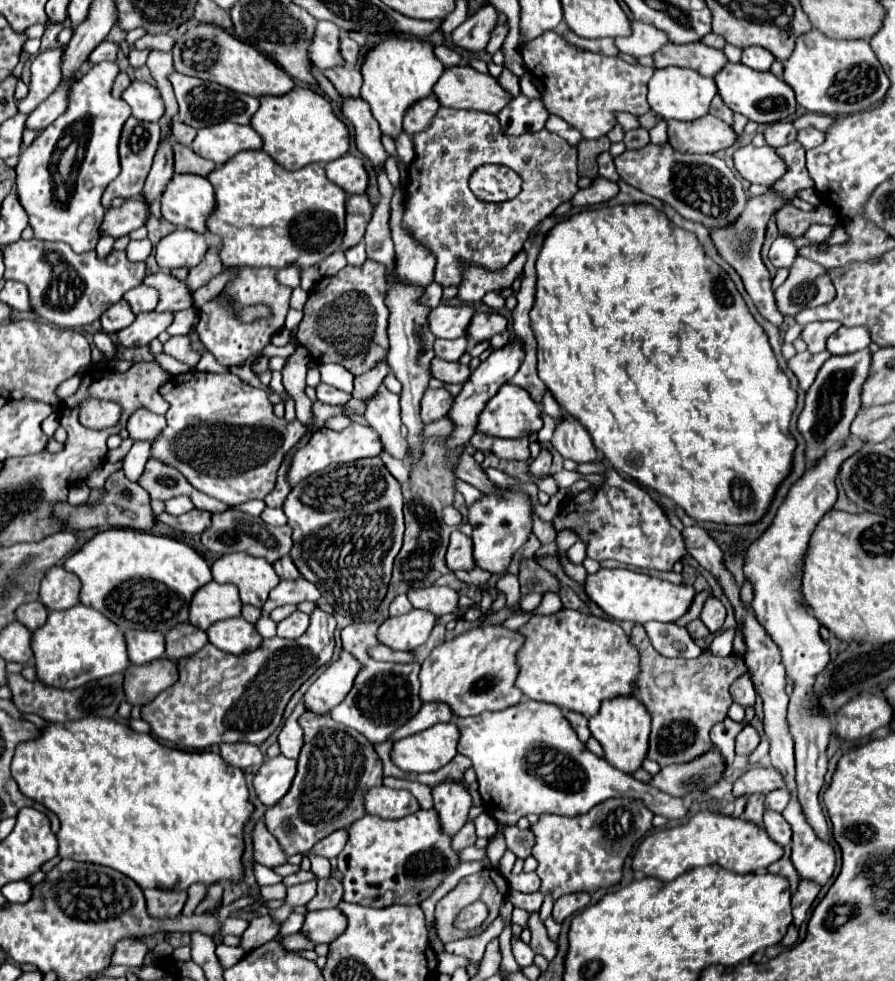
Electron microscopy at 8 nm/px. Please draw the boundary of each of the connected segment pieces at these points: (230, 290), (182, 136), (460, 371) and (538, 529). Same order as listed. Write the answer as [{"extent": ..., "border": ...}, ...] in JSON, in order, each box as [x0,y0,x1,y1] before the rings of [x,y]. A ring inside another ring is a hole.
[{"extent":[196,267,292,367],"border":[[[232,267],[232,271],[234,271],[234,279],[230,279],[226,287],[222,289],[224,295],[206,303],[198,311],[198,325],[196,325],[200,341],[224,367],[232,367],[232,365],[246,361],[248,357],[260,353],[262,347],[270,343],[270,337],[284,327],[290,293],[292,293],[290,287],[282,287],[276,281],[274,269]],[[248,305],[268,305],[272,311],[270,321],[252,321],[250,325],[244,325],[242,321],[238,321],[238,309],[244,309]]]},{"extent":[172,119,196,145],"border":[[[178,119],[172,125],[172,133],[174,133],[174,139],[182,145],[190,145],[196,137],[196,129],[192,129],[188,125],[182,125],[182,121],[178,121]]]},{"extent":[430,357,470,383],"border":[[[434,357],[430,361],[430,373],[432,373],[432,377],[436,377],[444,383],[464,383],[470,377],[468,365],[460,365],[458,361],[456,363],[442,361],[438,357]]]},{"extent":[532,513,556,543],"border":[[[536,513],[532,515],[532,521],[534,521],[532,533],[534,533],[542,543],[552,543],[552,541],[556,539],[556,529],[554,529],[552,521],[542,521]]]}]

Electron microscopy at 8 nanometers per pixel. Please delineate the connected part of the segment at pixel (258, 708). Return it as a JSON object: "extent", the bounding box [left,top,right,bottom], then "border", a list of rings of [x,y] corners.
{"extent":[142,603,336,749],"border":[[[316,603],[314,611],[310,613],[310,625],[308,625],[306,633],[298,639],[278,639],[278,637],[264,639],[256,651],[242,653],[238,657],[232,653],[224,653],[208,643],[196,655],[184,657],[178,661],[180,679],[166,691],[162,691],[156,699],[152,699],[150,703],[146,703],[142,707],[142,719],[152,725],[154,735],[158,735],[160,739],[166,739],[182,749],[204,749],[204,747],[210,747],[210,745],[222,743],[222,741],[224,743],[246,741],[246,743],[260,745],[280,725],[284,707],[290,701],[292,693],[298,691],[298,687],[316,669],[320,669],[324,663],[328,663],[332,659],[334,629],[336,629],[334,615],[322,611]]]}

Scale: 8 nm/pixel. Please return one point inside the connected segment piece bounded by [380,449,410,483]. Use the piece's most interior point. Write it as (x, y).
(398, 468)

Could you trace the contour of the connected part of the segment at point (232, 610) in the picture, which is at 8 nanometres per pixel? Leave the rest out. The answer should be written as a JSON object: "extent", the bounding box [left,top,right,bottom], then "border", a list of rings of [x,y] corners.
{"extent":[190,581,242,631],"border":[[[210,581],[206,587],[196,591],[190,603],[190,623],[206,631],[212,623],[220,619],[240,617],[240,611],[242,601],[238,597],[238,587]]]}

